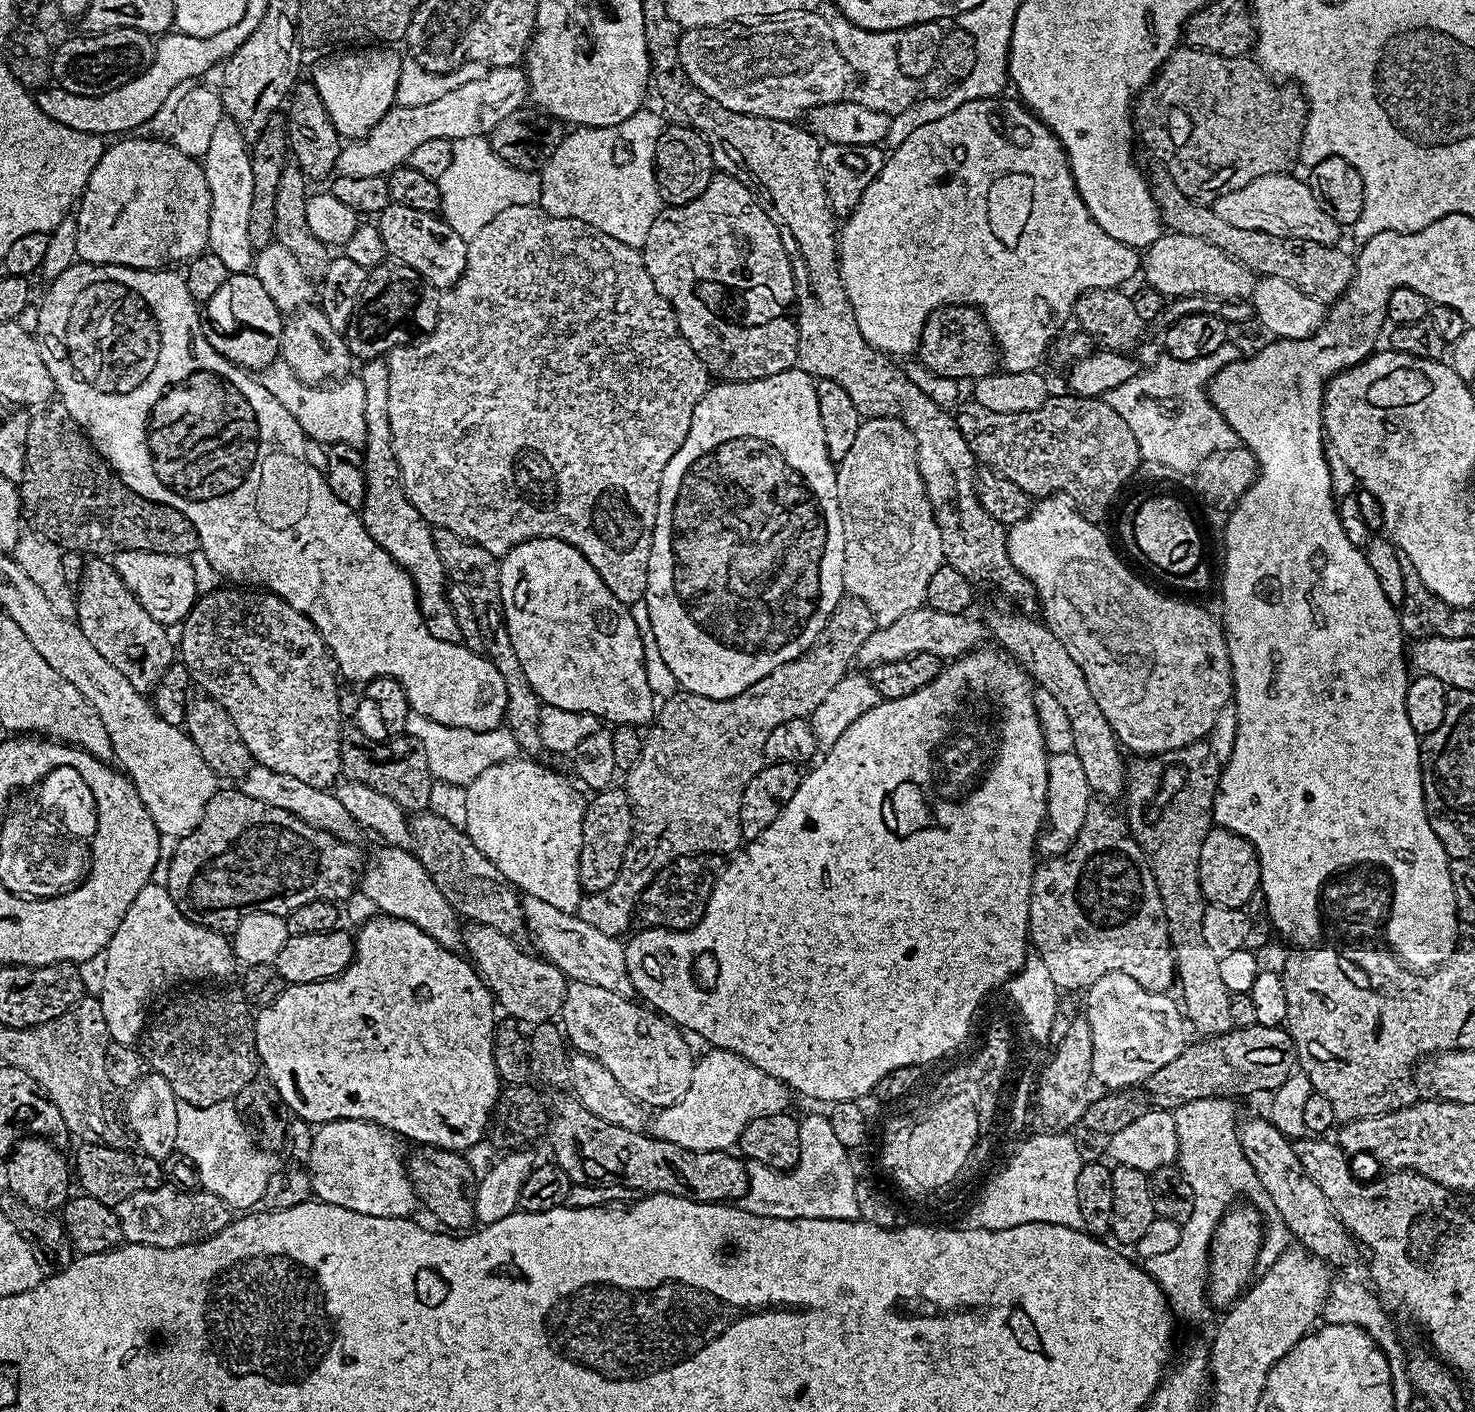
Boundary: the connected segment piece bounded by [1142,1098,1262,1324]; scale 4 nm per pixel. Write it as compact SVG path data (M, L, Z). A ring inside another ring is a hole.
M1213 1098L1210 1100L1195 1100L1186 1102L1183 1106L1175 1109L1176 1129L1178 1130L1178 1142L1180 1143L1180 1155L1178 1167L1183 1172L1186 1182L1190 1182L1190 1190L1194 1190L1194 1214L1186 1218L1186 1222L1180 1229L1180 1241L1170 1254L1158 1254L1155 1258L1143 1261L1142 1267L1163 1288L1168 1297L1171 1307L1180 1316L1188 1320L1197 1320L1204 1324L1208 1320L1208 1308L1210 1309L1209 1297L1206 1295L1206 1281L1209 1279L1209 1247L1216 1228L1223 1219L1225 1213L1233 1207L1235 1196L1260 1196L1262 1189L1254 1172L1254 1166L1246 1158L1246 1154L1240 1145L1238 1131L1238 1119L1232 1113L1232 1108L1227 1099Z

